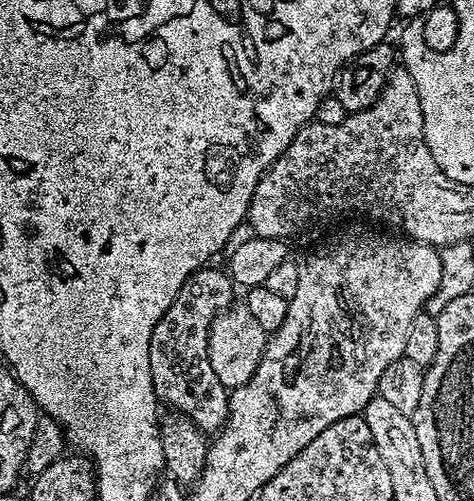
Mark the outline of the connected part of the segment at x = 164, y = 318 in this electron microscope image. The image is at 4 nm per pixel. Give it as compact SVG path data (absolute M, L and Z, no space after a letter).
M204 267L193 271L189 279L177 291L177 299L169 303L169 311L161 315L157 327L153 327L153 335L149 339L149 371L153 379L155 395L164 406L170 407L176 413L182 413L183 416L195 424L199 432L204 435L214 435L222 429L227 422L227 398L229 391L217 379L217 374L213 371L213 363L209 363L209 331L211 323L216 313L223 312L232 304L231 289L233 282L222 268L211 269Z

